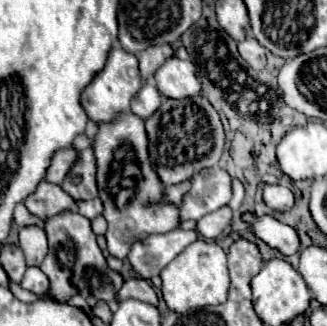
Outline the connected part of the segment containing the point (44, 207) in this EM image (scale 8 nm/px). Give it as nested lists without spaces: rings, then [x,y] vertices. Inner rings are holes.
[[[42,180],[30,198],[26,198],[24,206],[30,214],[34,214],[40,220],[48,220],[52,216],[58,216],[66,210],[78,212],[78,204],[74,198],[70,198],[58,184]]]

